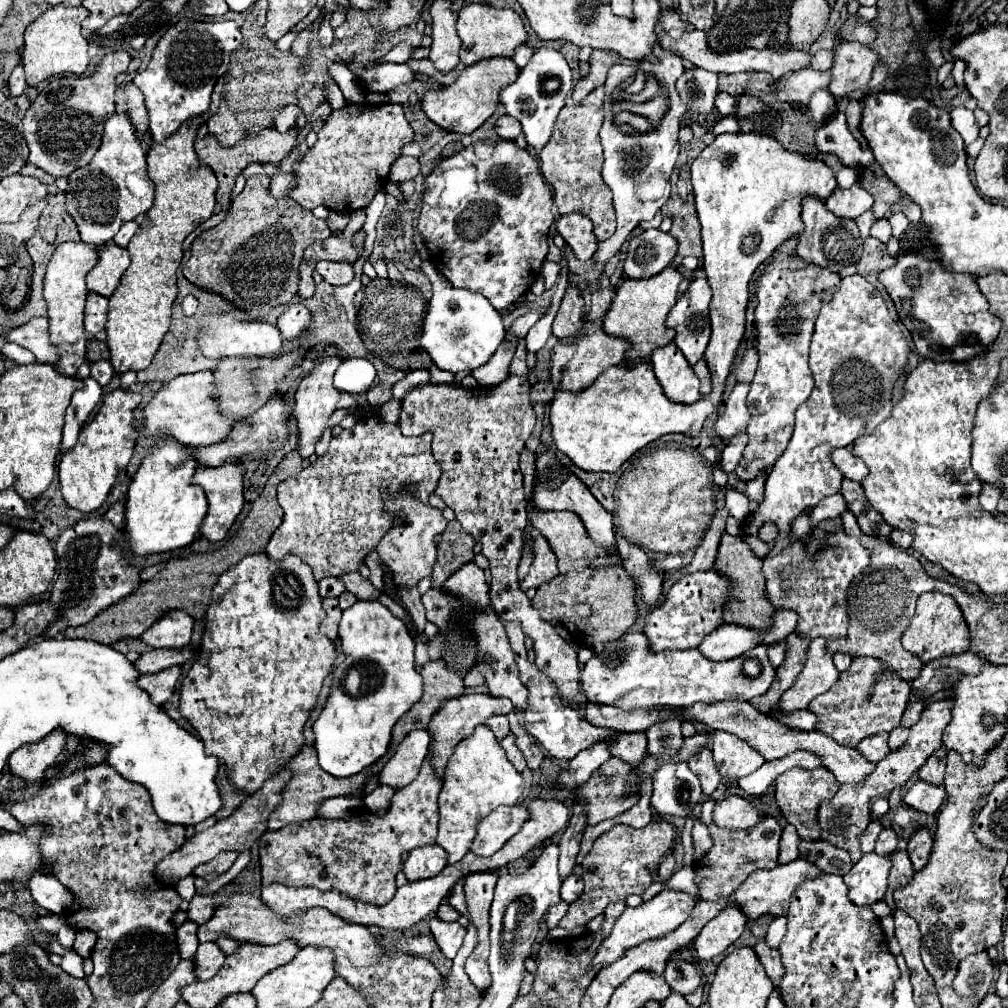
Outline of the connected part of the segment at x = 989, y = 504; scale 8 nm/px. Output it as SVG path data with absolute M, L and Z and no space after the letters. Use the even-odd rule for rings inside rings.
M985 484L985 486L981 488L979 502L981 502L981 506L983 506L987 512L995 514L995 508L997 508L997 502L999 502L1001 496L1003 496L1003 492L999 492L999 488L995 488L995 486L991 486L991 484Z

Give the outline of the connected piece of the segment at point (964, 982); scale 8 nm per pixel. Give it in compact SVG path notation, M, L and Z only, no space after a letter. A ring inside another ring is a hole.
M987 952L971 954L961 960L959 972L953 980L953 988L961 996L975 996L981 1000L991 988L993 974L995 974L995 964Z

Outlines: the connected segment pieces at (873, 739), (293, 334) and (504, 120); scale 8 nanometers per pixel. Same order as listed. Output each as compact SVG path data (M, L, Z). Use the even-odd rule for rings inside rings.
M889 732L869 736L867 740L863 740L863 744L859 744L857 750L863 752L863 756L867 756L867 760L877 764L879 760L883 760L891 752L889 746L887 746L887 738L889 738Z
M301 302L285 306L285 312L277 320L277 328L287 340L295 340L303 332L307 332L309 326L311 326L311 314Z
M501 116L495 124L495 132L503 138L503 140L515 140L521 134L521 124L519 120L511 118L511 116Z

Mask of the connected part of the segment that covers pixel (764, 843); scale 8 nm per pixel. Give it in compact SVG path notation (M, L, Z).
M715 800L703 802L701 820L707 824L715 840L715 846L699 862L695 862L695 884L701 890L701 898L709 902L717 902L719 898L729 896L729 892L735 892L735 888L739 888L739 884L751 872L759 868L775 868L779 854L779 838L781 838L781 826L771 816L767 816L763 822L747 830L725 830L715 826L713 808L715 808Z

